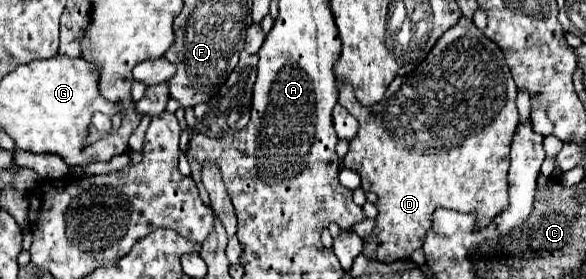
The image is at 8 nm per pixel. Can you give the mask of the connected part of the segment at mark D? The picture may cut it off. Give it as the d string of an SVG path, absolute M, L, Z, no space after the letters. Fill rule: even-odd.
M461 17L459 23L455 27L451 27L449 31L443 33L443 37L433 45L433 49L429 51L429 55L421 61L419 67L415 67L409 75L403 75L403 77L395 77L395 81L389 85L389 89L385 91L383 99L371 107L363 107L357 97L353 95L353 87L351 85L343 85L341 79L337 79L337 89L339 89L339 103L343 107L349 109L349 113L353 113L357 119L359 119L359 133L355 139L351 139L349 143L349 151L347 155L343 157L343 165L347 169L355 169L359 175L361 175L361 187L365 191L373 191L379 195L379 201L377 201L377 209L379 209L379 215L375 219L377 227L373 229L373 233L365 239L365 255L367 257L373 257L377 261L383 261L383 263L393 263L395 259L401 259L401 257L409 257L415 249L421 247L423 243L423 237L431 225L431 215L437 207L445 207L445 209L455 209L459 213L471 213L471 211L477 211L477 225L487 225L497 213L501 213L503 209L507 209L509 205L509 183L507 183L507 171L509 171L509 149L511 149L511 141L513 141L513 135L515 135L515 129L519 125L519 113L517 113L517 105L515 105L515 97L517 97L517 87L513 83L513 77L511 77L511 71L505 63L505 57L503 57L503 51L493 43L489 41L477 27L471 19L467 17Z

